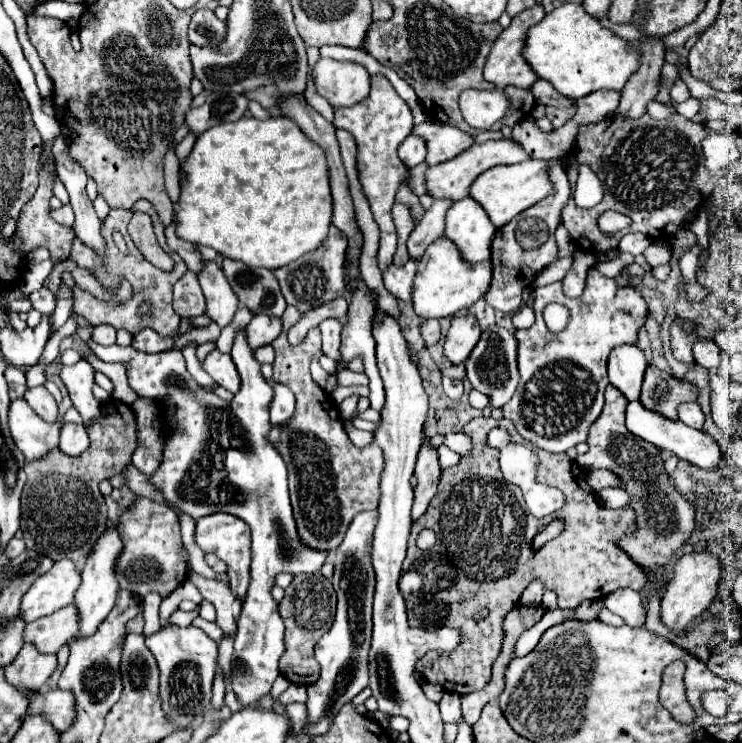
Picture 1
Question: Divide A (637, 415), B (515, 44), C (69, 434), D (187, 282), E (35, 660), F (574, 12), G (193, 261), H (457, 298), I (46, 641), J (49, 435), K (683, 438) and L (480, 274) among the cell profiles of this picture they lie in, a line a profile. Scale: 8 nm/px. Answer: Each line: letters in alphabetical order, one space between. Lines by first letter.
A K
B
C
D
E
F
G
H L
I
J

